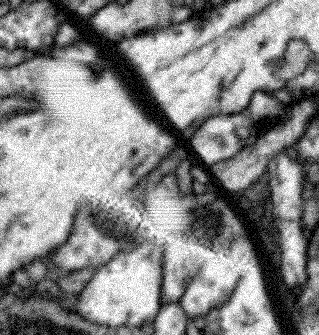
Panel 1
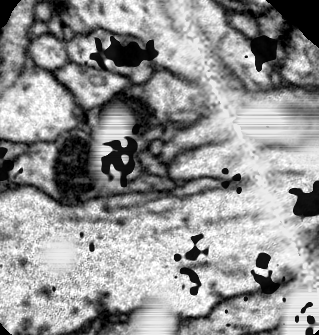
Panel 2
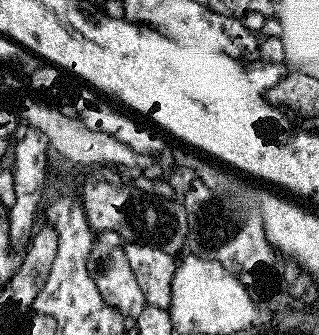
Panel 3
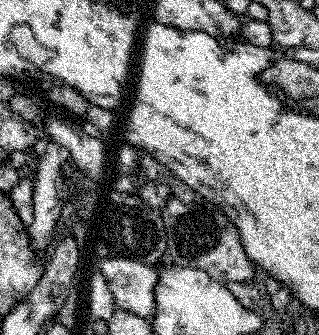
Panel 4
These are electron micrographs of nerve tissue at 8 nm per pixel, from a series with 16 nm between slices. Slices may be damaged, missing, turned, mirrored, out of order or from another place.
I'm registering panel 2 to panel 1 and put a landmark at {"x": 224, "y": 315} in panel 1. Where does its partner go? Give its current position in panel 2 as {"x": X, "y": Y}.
{"x": 87, "y": 20}

